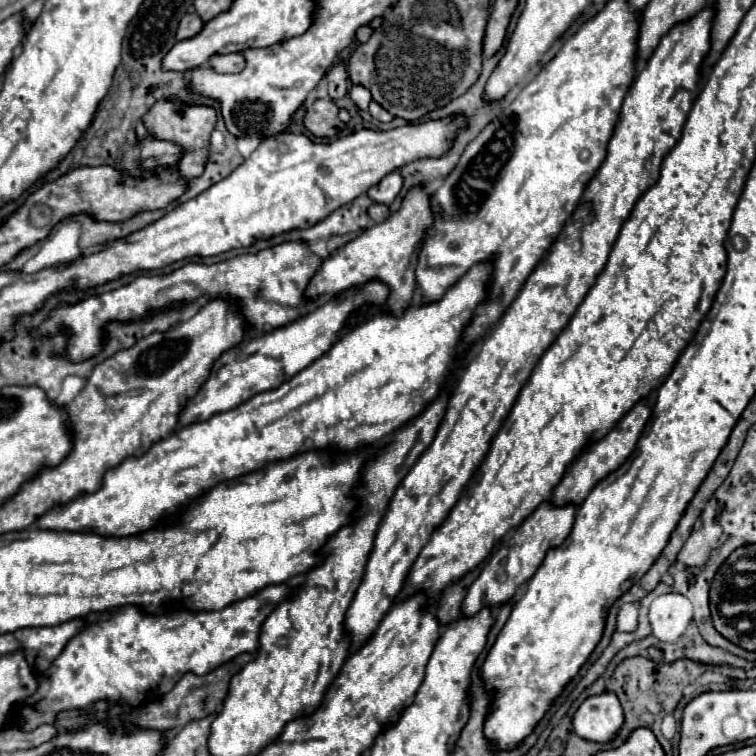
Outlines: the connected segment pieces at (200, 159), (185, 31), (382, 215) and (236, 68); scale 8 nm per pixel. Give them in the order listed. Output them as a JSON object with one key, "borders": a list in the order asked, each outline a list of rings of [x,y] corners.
{"borders":[[[[158,100],[144,116],[144,136],[142,138],[154,138],[154,140],[166,140],[172,144],[178,144],[182,148],[182,158],[178,160],[176,168],[184,180],[198,178],[204,172],[204,166],[208,162],[208,148],[210,148],[210,134],[216,126],[216,110],[208,106],[184,106],[178,100]]],[[[186,14],[182,20],[180,20],[180,26],[178,26],[178,32],[176,32],[176,40],[186,40],[190,36],[196,36],[200,30],[202,30],[202,20],[198,14]]],[[[372,204],[372,206],[368,208],[368,216],[370,216],[374,222],[386,220],[388,214],[390,214],[390,210],[388,210],[384,204]]],[[[214,54],[208,60],[208,66],[216,72],[240,72],[246,66],[242,54]]]]}

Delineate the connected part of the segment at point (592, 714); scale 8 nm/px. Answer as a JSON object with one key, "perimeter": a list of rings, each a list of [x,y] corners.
{"perimeter":[[[614,692],[590,696],[576,710],[574,732],[590,742],[612,742],[624,724],[624,712]]]}

